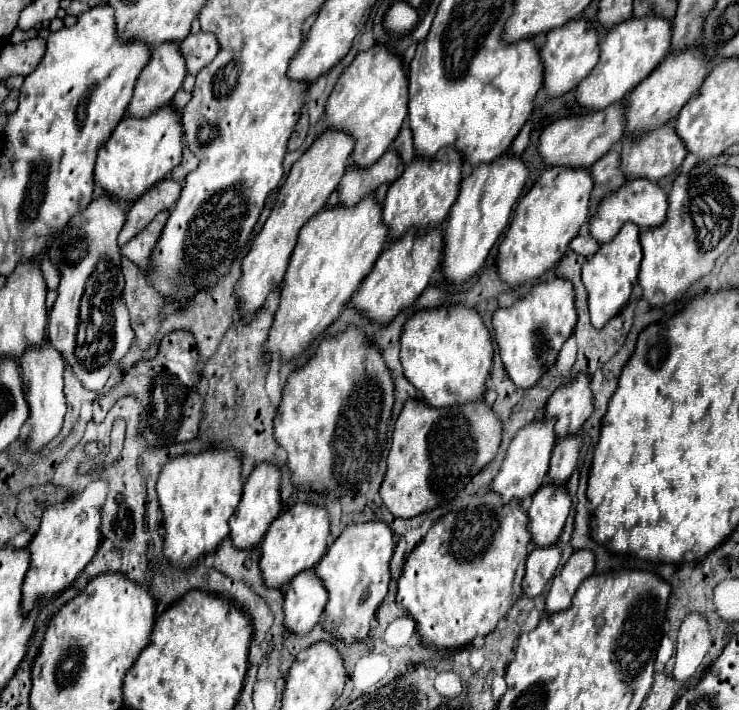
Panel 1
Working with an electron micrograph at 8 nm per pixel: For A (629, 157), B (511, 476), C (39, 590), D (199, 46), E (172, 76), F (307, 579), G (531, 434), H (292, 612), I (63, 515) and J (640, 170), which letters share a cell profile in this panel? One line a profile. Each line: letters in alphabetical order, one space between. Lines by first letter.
A J
B G
C I
D
E
F H

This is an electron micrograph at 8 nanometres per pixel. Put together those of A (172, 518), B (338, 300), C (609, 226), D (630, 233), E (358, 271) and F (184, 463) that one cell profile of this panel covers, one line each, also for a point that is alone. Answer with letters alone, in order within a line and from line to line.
A F
B E
C
D

